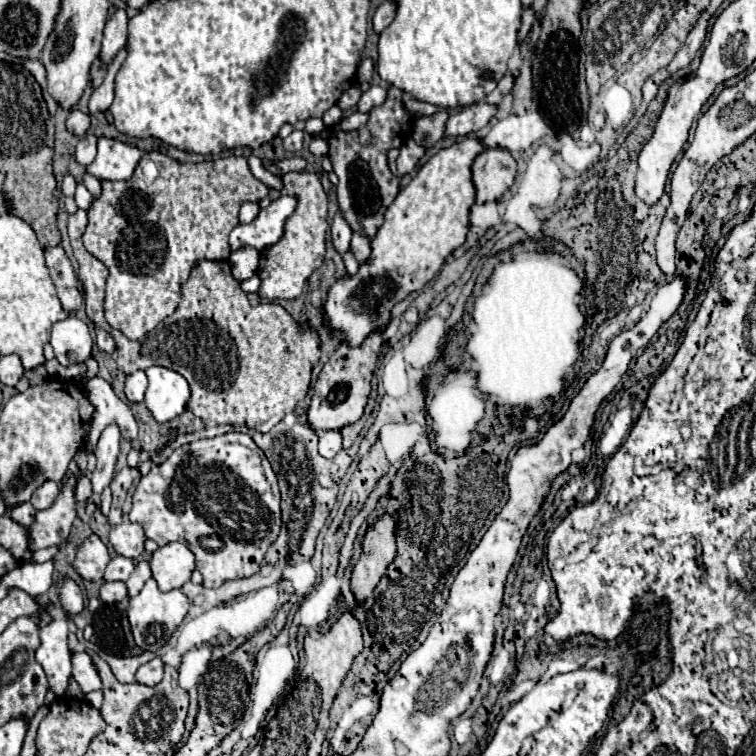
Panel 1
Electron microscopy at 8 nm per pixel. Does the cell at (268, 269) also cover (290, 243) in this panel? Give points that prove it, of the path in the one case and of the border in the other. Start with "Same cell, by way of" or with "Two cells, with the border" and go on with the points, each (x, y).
Same cell, by way of (278, 257)

